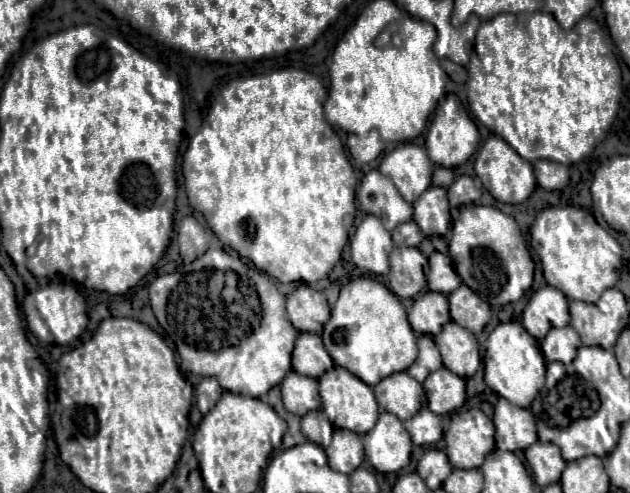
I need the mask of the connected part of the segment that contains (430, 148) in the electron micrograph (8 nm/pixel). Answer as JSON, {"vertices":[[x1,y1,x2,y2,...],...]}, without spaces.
{"vertices":[[454,93,446,95,442,99,442,103,438,105,434,117,432,117,432,123,430,123,430,129,426,133,426,151,428,151,428,157,436,163,436,165,442,165,442,167,458,167,462,163,466,163,472,153,476,151,478,147,478,129,474,125,474,121,470,119,470,115,466,113,464,105,458,101,458,97]]}

